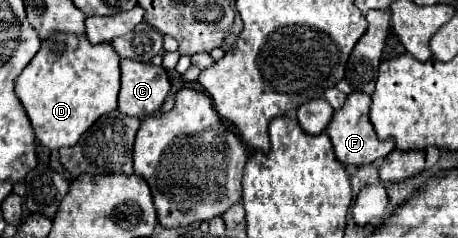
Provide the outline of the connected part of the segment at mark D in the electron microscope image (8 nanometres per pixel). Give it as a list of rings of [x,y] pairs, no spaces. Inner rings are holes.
[[[66,33],[48,39],[16,79],[16,95],[30,117],[36,141],[48,149],[74,147],[100,115],[118,107],[118,89],[120,57],[112,45],[92,45],[86,37]]]

